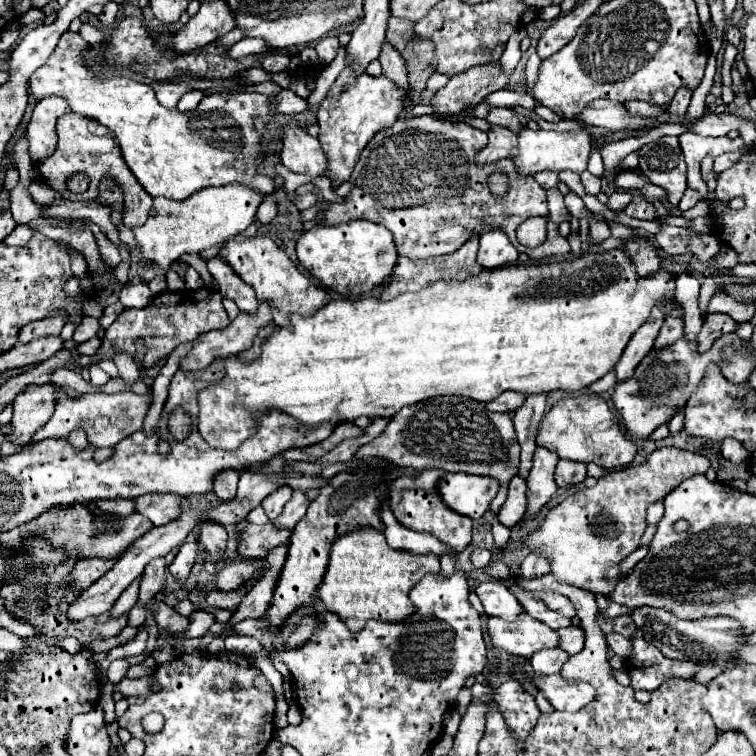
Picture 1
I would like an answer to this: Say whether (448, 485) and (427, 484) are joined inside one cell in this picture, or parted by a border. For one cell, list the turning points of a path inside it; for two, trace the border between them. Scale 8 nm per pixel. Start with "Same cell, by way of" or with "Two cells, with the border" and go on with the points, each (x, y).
Two cells, with the border (444, 472), (444, 475), (437, 483), (437, 491), (440, 493), (443, 503), (451, 511), (474, 520)

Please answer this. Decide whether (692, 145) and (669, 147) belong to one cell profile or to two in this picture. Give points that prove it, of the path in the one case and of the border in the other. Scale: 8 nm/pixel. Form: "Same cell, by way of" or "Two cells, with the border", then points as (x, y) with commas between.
Two cells, with the border (679, 138), (679, 145), (683, 150), (683, 155), (687, 164), (688, 188)

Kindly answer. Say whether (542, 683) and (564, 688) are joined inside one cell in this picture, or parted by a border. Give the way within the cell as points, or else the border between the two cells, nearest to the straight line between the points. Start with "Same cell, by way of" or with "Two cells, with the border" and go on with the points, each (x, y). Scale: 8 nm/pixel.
Same cell, by way of (560, 692)

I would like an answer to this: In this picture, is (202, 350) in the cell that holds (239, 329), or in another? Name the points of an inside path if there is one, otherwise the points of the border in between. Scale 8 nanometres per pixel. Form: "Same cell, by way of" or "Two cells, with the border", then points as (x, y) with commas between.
Same cell, by way of (221, 338)

